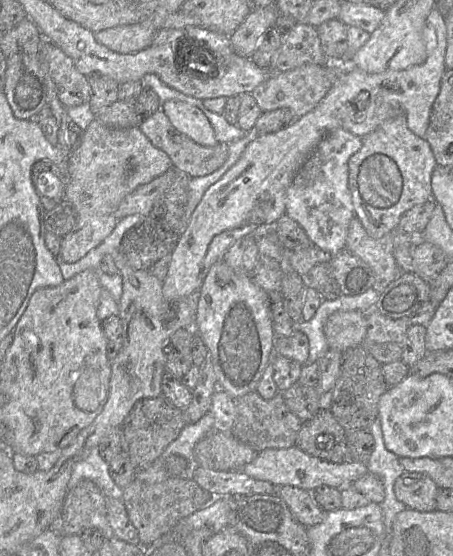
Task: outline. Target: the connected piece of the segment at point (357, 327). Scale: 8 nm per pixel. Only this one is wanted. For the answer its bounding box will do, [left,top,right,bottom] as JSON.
[324,311,367,352]

